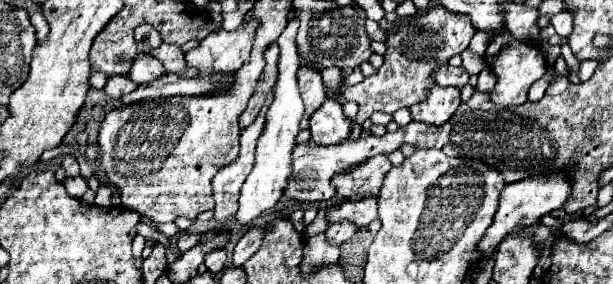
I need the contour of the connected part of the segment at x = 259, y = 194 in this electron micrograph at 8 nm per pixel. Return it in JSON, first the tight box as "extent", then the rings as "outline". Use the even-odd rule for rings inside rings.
{"extent":[236,17,304,227],"outline":[[[298,17],[290,19],[282,35],[278,37],[280,45],[280,63],[278,63],[278,81],[274,85],[274,101],[268,109],[268,119],[264,133],[258,139],[256,147],[256,165],[252,173],[248,175],[246,183],[242,185],[240,199],[238,199],[238,211],[236,211],[236,223],[240,227],[250,225],[258,215],[264,211],[276,207],[276,203],[282,199],[284,189],[288,185],[288,179],[292,175],[292,149],[294,149],[294,137],[298,135],[300,119],[304,115],[304,103],[300,99],[298,91],[298,81],[296,81],[296,71],[300,67],[300,57],[296,49],[296,33],[298,33]]]}

